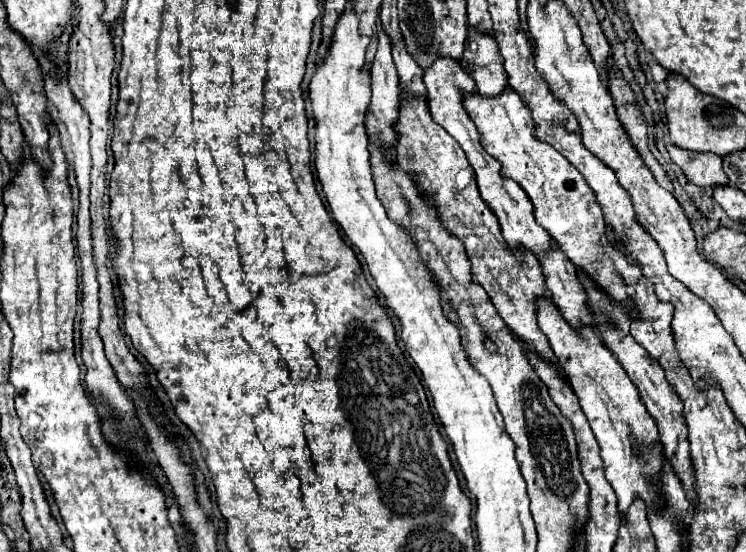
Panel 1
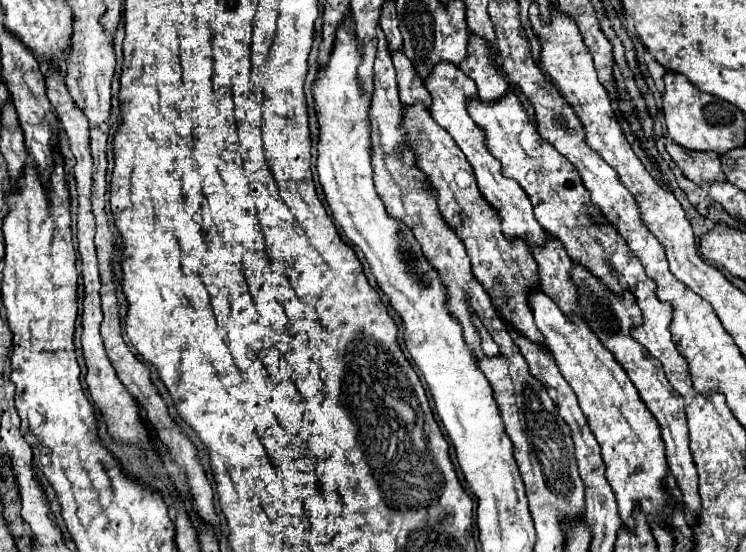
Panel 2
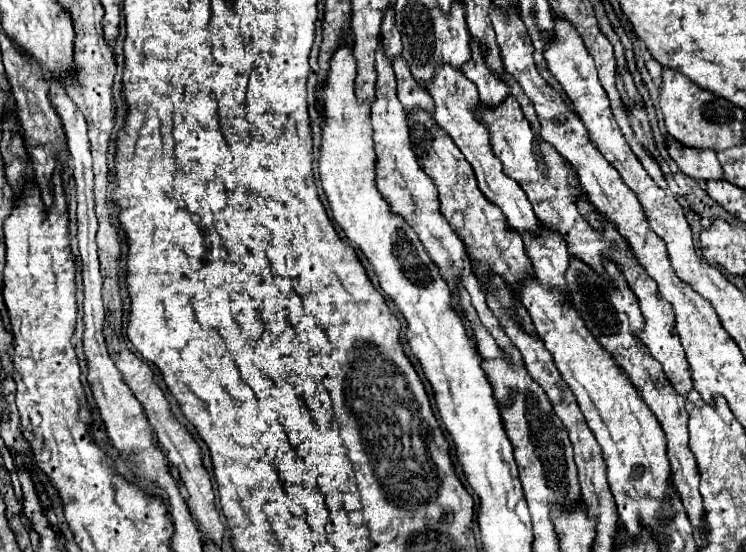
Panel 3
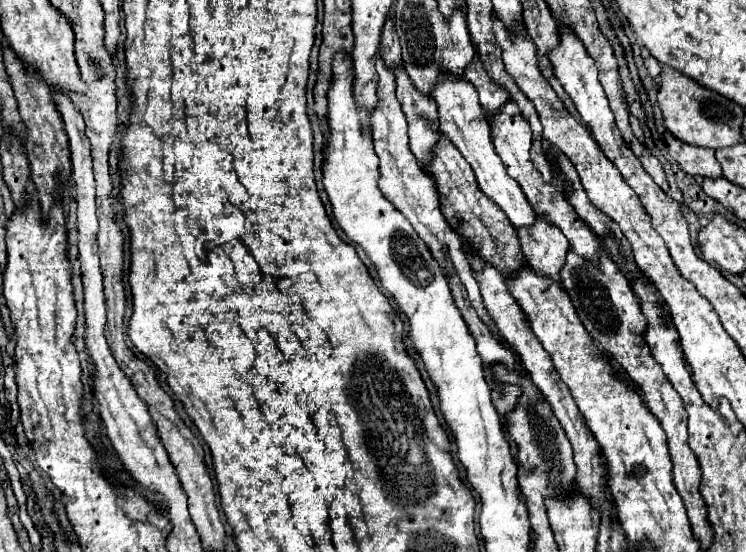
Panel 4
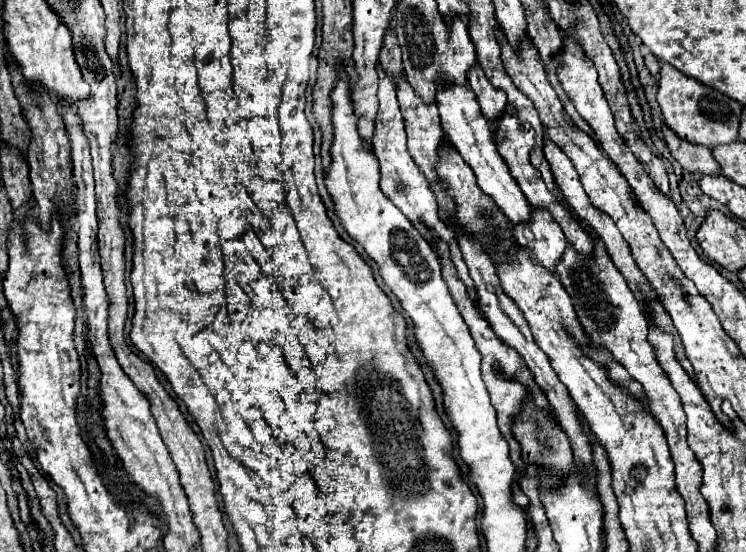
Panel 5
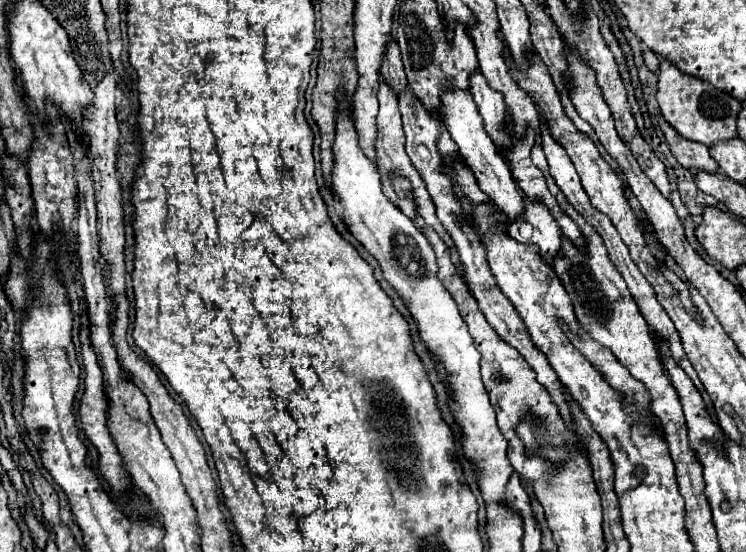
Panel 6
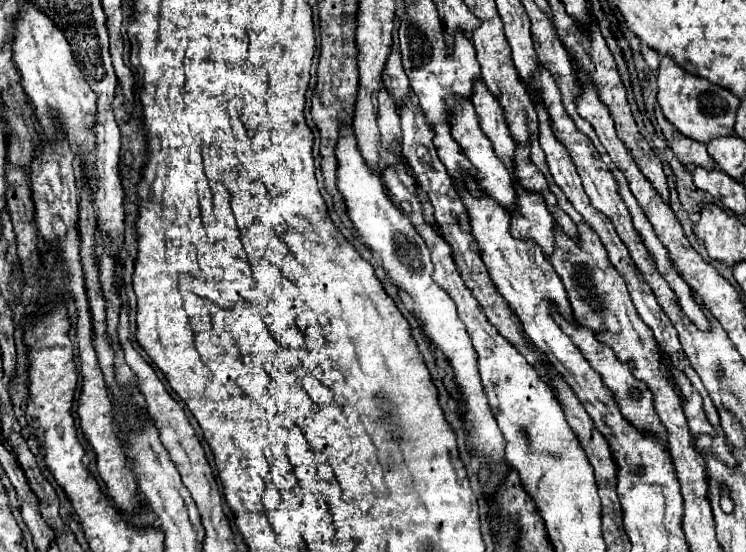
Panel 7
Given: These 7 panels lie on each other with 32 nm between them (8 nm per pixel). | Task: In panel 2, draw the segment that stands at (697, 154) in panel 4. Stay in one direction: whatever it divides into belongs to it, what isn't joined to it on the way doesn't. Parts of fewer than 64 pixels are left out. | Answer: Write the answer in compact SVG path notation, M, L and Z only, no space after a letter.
M678 144L666 146L666 150L672 156L674 164L694 184L702 186L702 184L712 184L712 182L726 182L726 176L724 176L722 166L720 166L720 156L716 152L686 150Z

